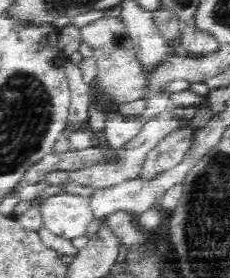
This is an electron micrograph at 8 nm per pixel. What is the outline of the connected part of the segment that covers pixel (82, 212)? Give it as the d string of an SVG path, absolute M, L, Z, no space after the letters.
M67 192L44 198L39 208L44 227L53 235L71 241L85 236L87 227L96 219L86 197Z

